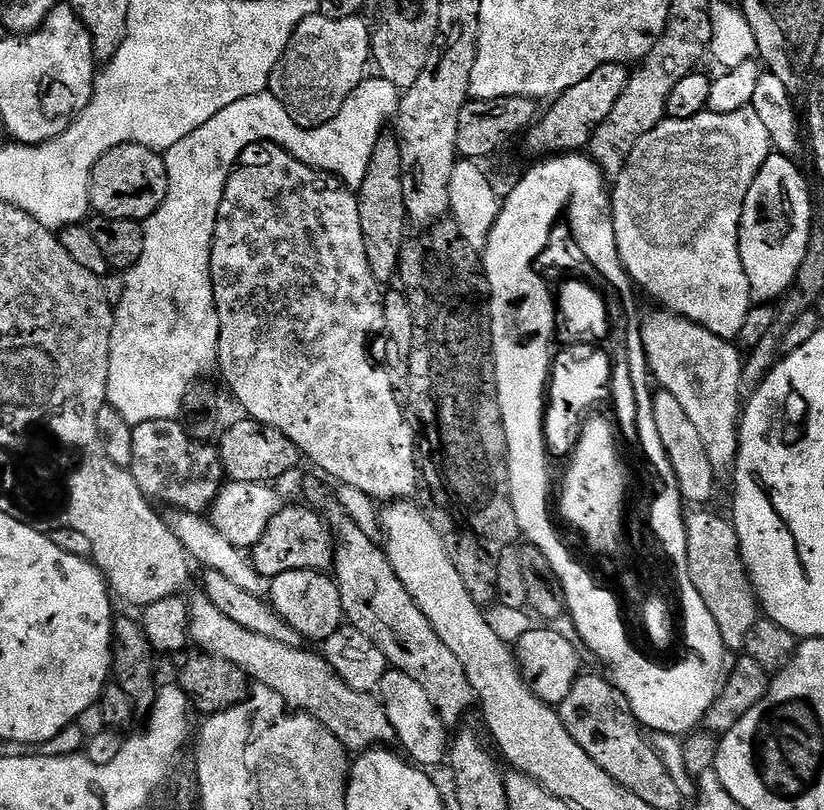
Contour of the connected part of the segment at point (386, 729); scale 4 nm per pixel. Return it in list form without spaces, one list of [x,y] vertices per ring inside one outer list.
[[[202,594],[190,604],[188,638],[193,645],[197,644],[195,647],[201,653],[232,662],[243,670],[249,681],[274,690],[274,694],[286,701],[289,709],[304,712],[322,722],[322,726],[326,726],[326,730],[330,730],[349,753],[367,752],[377,746],[391,745],[396,740],[394,726],[390,726],[390,718],[386,718],[386,710],[379,699],[373,693],[350,688],[323,655],[304,652],[303,647],[291,648],[282,642],[274,642],[274,638],[262,638],[262,634],[246,630],[246,626],[238,626],[234,618],[226,618],[226,614]]]

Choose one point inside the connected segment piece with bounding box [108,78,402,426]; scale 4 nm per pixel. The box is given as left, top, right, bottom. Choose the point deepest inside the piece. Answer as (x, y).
(166, 333)

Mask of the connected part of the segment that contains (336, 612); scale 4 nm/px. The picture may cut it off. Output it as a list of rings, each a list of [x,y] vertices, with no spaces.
[[[290,570],[270,580],[270,607],[305,641],[323,642],[330,639],[342,627],[346,617],[340,588],[331,575],[310,570]]]

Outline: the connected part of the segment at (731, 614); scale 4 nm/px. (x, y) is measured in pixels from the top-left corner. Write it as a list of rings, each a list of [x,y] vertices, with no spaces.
[[[692,510],[687,513],[684,525],[688,539],[688,563],[686,579],[694,582],[694,590],[702,594],[706,610],[714,614],[722,642],[729,653],[744,652],[744,643],[758,619],[758,601],[756,591],[748,580],[748,571],[744,569],[744,559],[740,556],[740,543],[736,525],[731,519],[715,516],[708,510]]]

